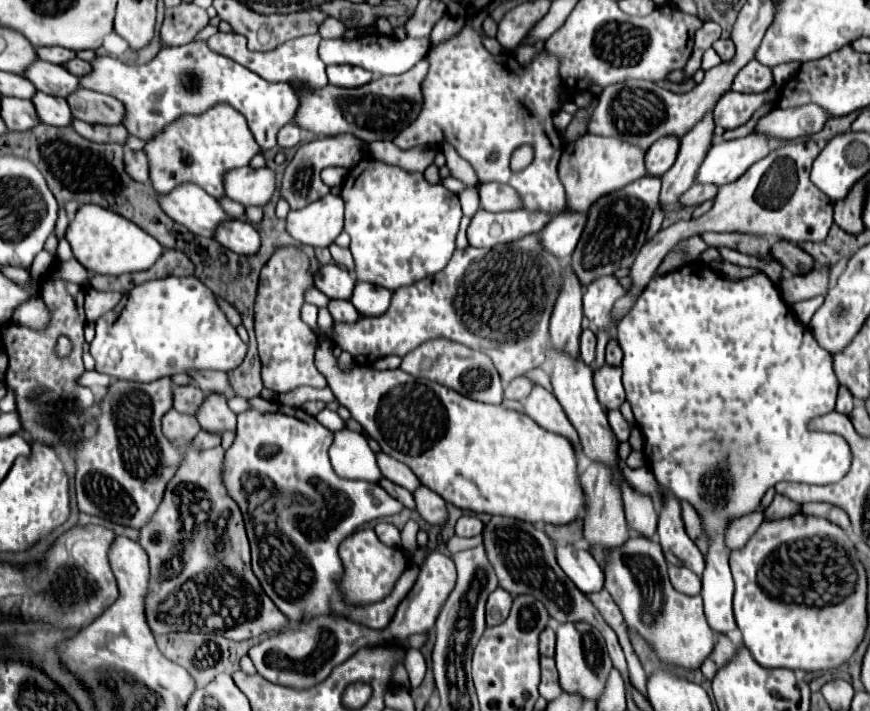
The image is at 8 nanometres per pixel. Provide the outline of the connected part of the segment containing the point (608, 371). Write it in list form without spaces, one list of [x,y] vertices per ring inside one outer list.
[[[601,366],[593,370],[595,392],[605,410],[617,410],[625,402],[625,392],[621,384],[621,368]]]

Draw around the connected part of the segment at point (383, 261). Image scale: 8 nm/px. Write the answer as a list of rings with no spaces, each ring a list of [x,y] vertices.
[[[367,158],[349,170],[341,188],[345,202],[345,232],[351,236],[351,252],[355,258],[355,274],[361,282],[371,282],[389,290],[409,286],[431,274],[441,272],[453,256],[455,236],[461,220],[461,206],[457,194],[443,186],[429,184],[419,172],[405,172],[399,166]]]

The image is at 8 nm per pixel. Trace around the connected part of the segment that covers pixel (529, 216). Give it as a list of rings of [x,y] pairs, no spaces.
[[[479,208],[467,228],[467,240],[477,248],[493,248],[495,244],[519,240],[531,232],[539,232],[553,216],[547,212],[487,212]]]

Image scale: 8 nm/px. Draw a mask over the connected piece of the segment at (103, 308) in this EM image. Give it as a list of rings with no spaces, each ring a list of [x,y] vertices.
[[[87,288],[85,292],[85,315],[87,322],[95,322],[99,320],[99,316],[107,314],[111,308],[115,308],[115,304],[121,300],[121,294],[105,294],[105,292],[97,292],[93,288]]]

